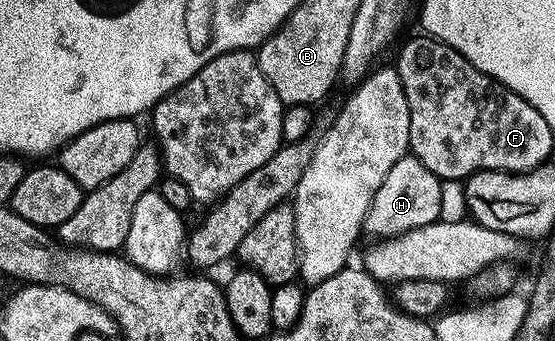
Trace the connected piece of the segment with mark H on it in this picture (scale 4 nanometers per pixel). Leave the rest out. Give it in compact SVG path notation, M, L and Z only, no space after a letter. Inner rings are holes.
M413 156L400 158L385 176L367 210L365 233L375 234L374 238L378 240L392 239L398 234L408 233L409 230L439 221L443 217L442 186L443 179L428 172L428 168L420 164L420 160Z

